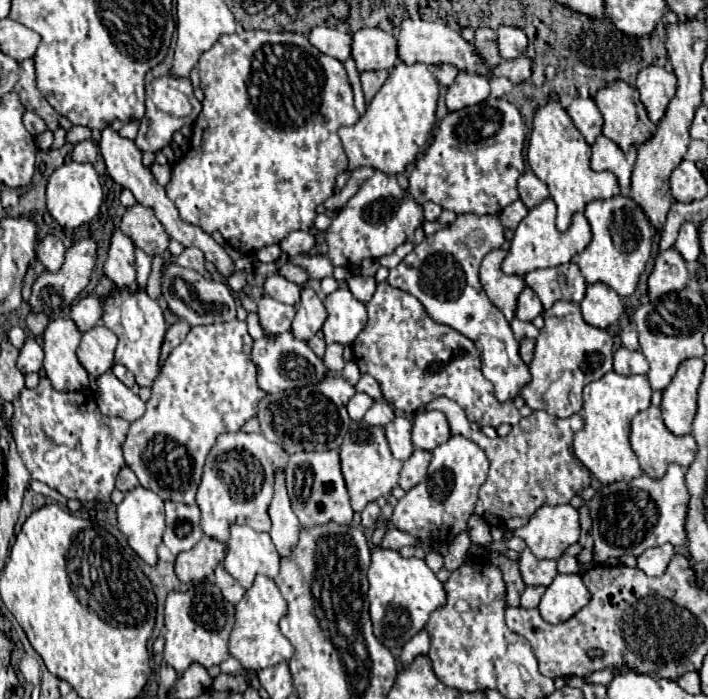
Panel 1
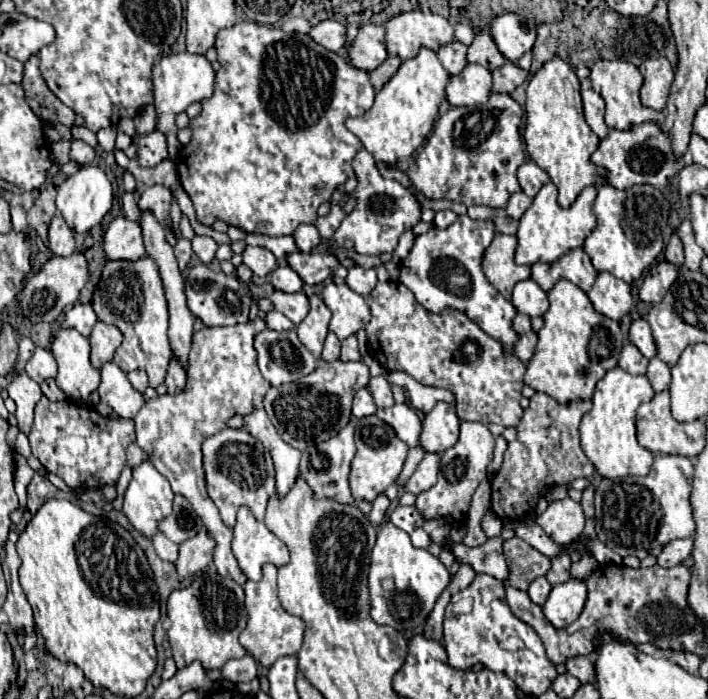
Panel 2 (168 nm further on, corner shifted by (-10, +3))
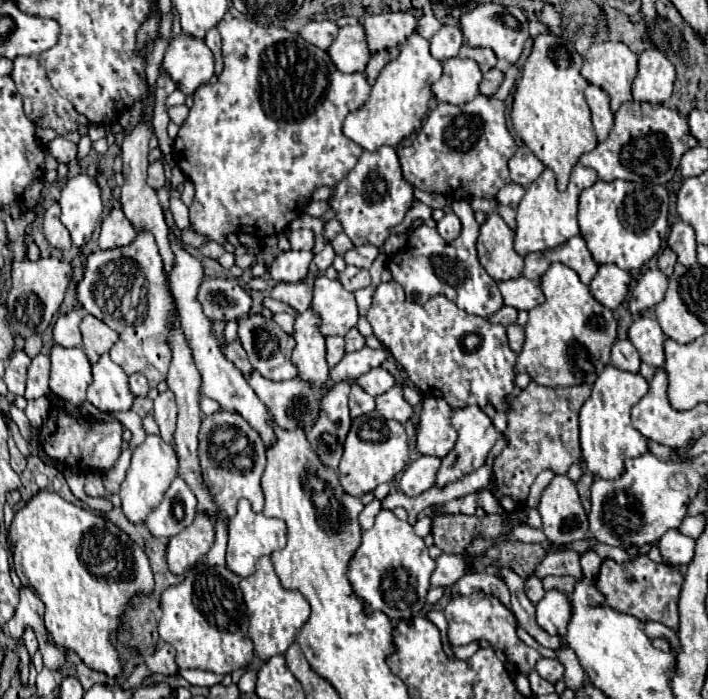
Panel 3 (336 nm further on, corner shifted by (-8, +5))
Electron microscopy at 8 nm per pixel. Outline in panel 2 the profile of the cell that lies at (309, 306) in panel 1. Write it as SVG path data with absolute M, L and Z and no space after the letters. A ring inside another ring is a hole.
M309 295L309 315L297 325L297 335L299 341L315 355L315 359L321 359L329 321L331 311L327 309L327 305L323 305L323 299L319 295Z

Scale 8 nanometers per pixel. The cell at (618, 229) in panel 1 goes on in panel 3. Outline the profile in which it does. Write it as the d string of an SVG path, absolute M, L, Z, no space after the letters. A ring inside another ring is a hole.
M621 179L611 183L597 181L595 185L583 189L579 195L579 227L589 251L593 253L593 259L599 265L615 263L625 271L639 269L659 251L661 241L667 235L667 189L661 185L655 187L651 183L629 183Z

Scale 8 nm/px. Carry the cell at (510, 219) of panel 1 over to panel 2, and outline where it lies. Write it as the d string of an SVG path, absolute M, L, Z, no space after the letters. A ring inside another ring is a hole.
M519 191L519 193L513 193L511 197L509 197L509 203L507 203L507 215L509 217L513 217L515 221L517 219L521 219L521 215L531 207L531 197L527 197L523 191Z

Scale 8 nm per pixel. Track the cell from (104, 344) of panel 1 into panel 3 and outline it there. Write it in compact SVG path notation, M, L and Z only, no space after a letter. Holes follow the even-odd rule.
M89 313L83 315L81 335L83 335L83 351L91 363L97 363L97 359L103 353L107 353L117 341L117 333L111 327L107 327L101 319Z

